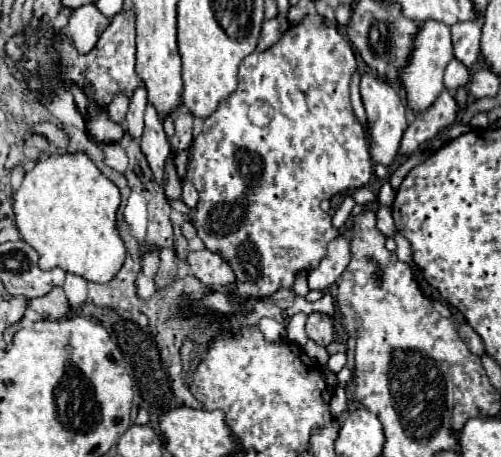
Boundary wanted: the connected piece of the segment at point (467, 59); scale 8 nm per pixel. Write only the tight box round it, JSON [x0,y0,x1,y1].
[451,20,481,68]

